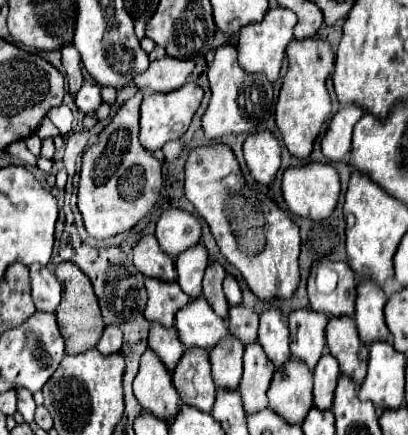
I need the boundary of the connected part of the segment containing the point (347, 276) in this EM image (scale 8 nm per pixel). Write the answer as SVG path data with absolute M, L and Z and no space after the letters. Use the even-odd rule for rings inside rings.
M331 262L331 266L339 274L339 284L329 294L317 292L315 266L311 268L309 280L307 280L311 308L315 312L325 312L327 316L353 316L355 314L355 298L357 298L355 272L347 266L347 262Z

